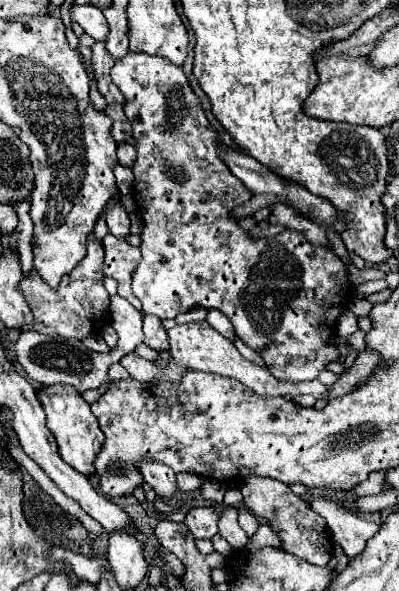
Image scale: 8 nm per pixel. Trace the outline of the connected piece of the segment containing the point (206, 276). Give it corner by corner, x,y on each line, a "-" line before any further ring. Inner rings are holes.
127,51
127,55
117,59
117,63
113,65
111,79
113,79
113,83
119,87
119,91
125,97
125,115
127,115
127,119
133,125
133,137
137,141
137,145
135,145
137,159
135,159
135,165
133,165
133,175
135,175
133,195
135,195
137,205
139,205
137,211
139,211
139,215
143,219
143,231
141,231
141,237
143,237
143,243
141,243
143,259
141,259
139,267
133,273
133,293
143,303
141,311
145,315
155,315
159,319
173,319
173,317
177,317
177,313
187,313
187,311
191,311
195,307
217,309
217,311
221,311
231,321
235,333
243,339
243,343
249,345
251,349
255,349
263,357
263,361
265,361
267,369
273,373
273,377
277,377
279,381
289,381
289,383
317,379
317,375
329,363
333,363
333,361
337,361
341,357
341,351
331,341
331,337
335,337
335,333
337,333
337,319
341,317
341,313
347,309
347,305
351,301
351,281
349,281
349,273
347,273
343,261
331,249
309,243
307,237
301,231
286,229
279,234
280,237
269,237
269,239
257,239
255,241
243,229
239,229
239,225
235,221
231,221
229,211
235,205
241,205
241,203
249,201
251,191
237,177
233,177
231,171
225,167
225,163
219,159
219,155
217,155
217,139
219,137
213,131
213,127
209,125
203,109
199,107
201,101
191,91
191,87
187,83
187,77
185,77
181,67
169,63
169,59
159,57
159,55
147,55
147,53
141,53
141,51
-
295,239
297,239
297,245
291,245
291,241

